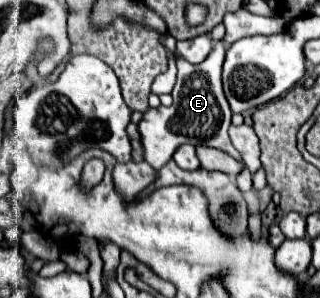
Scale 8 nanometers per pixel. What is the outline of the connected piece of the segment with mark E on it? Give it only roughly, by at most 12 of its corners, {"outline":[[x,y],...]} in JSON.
{"outline":[[223,39],[203,63],[177,57],[173,105],[139,123],[145,161],[209,145],[237,159],[223,95]]}

